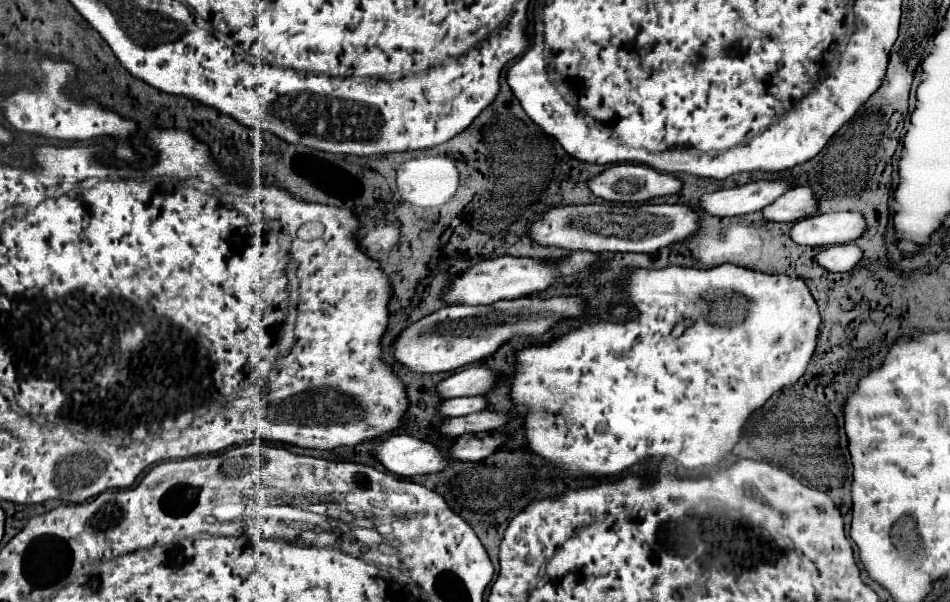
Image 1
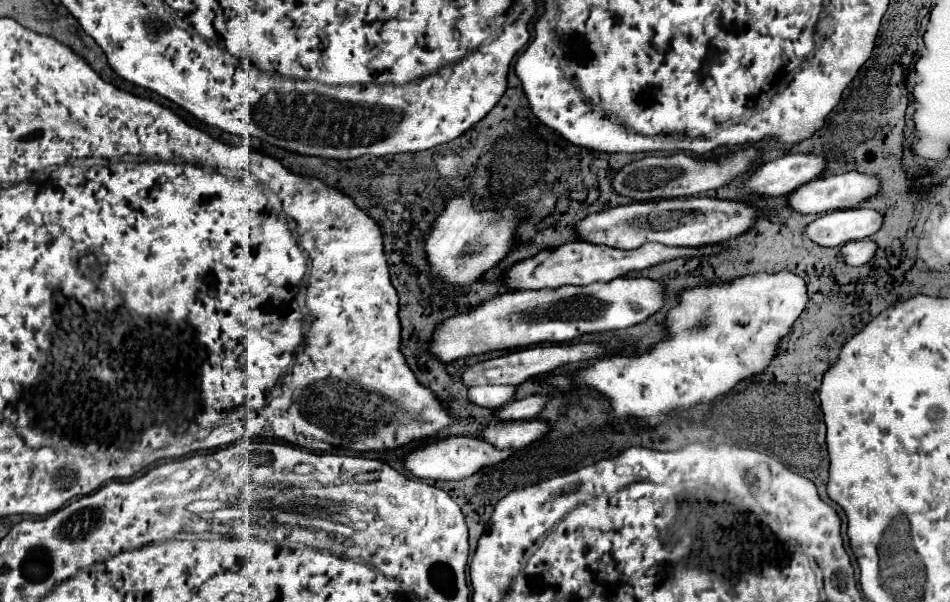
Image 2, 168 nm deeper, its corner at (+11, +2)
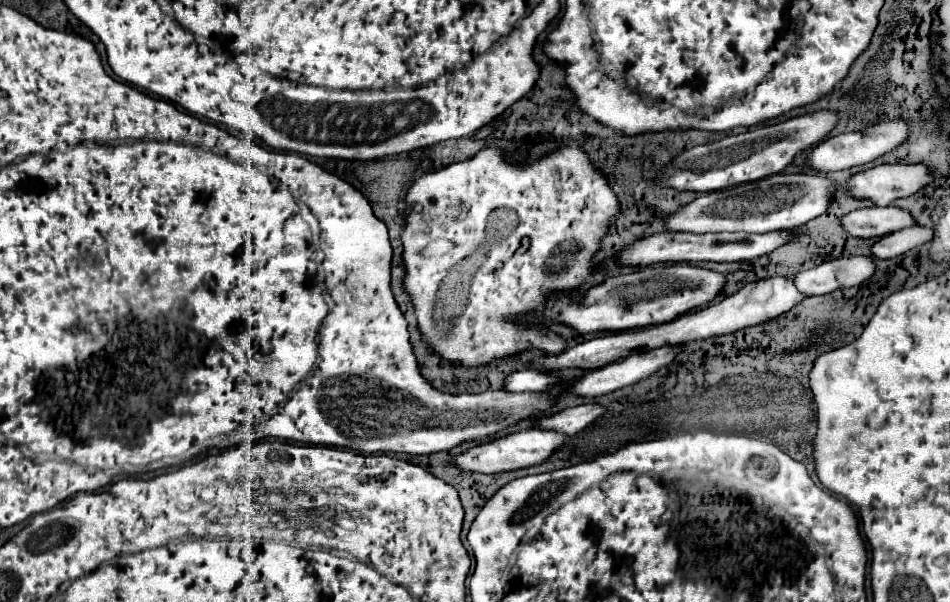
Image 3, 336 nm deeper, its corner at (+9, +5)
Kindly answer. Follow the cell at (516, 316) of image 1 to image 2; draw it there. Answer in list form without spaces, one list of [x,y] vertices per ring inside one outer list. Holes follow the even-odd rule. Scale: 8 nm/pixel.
[[[618,277],[608,283],[596,281],[586,287],[564,285],[558,289],[504,293],[484,301],[470,313],[450,317],[438,325],[432,339],[432,353],[444,363],[450,363],[492,349],[528,347],[544,341],[572,341],[584,333],[618,331],[644,323],[664,305],[666,285],[648,277]]]

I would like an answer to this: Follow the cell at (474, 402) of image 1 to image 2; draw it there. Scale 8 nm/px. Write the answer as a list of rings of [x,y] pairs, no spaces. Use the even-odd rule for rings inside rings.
[[[480,385],[472,387],[468,391],[468,401],[476,403],[480,407],[502,407],[504,403],[510,403],[516,395],[516,385]]]

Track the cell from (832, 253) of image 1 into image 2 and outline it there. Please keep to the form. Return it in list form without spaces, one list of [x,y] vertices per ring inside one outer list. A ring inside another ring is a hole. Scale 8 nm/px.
[[[872,239],[852,241],[842,247],[842,255],[848,265],[864,265],[876,257],[876,251],[878,251],[878,243],[874,243]]]

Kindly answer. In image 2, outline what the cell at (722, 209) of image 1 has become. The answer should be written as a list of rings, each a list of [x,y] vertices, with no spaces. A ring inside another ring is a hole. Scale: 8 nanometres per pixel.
[[[812,153],[784,155],[782,159],[764,163],[758,171],[754,171],[750,179],[742,183],[742,189],[764,197],[786,195],[792,193],[796,187],[822,177],[826,167],[828,161]]]

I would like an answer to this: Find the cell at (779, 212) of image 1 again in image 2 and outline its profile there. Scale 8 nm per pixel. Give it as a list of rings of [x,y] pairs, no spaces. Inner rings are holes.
[[[842,173],[842,175],[830,175],[814,179],[802,187],[798,187],[790,197],[790,207],[800,213],[826,213],[836,209],[852,209],[862,205],[864,201],[872,199],[880,193],[880,177],[878,175],[864,175],[864,173]]]

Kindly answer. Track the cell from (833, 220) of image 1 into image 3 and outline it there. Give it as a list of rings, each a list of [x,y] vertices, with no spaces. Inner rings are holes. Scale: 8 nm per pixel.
[[[886,206],[886,208],[858,208],[842,216],[842,230],[854,238],[880,238],[890,232],[914,226],[910,212]]]

